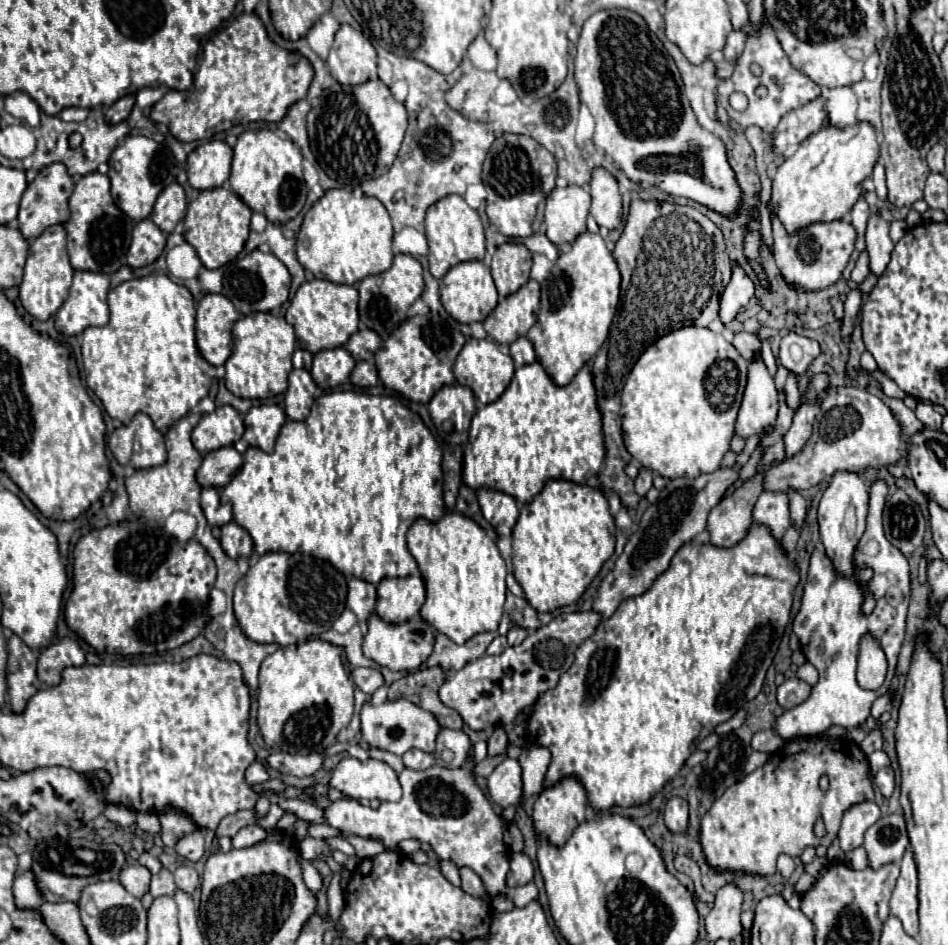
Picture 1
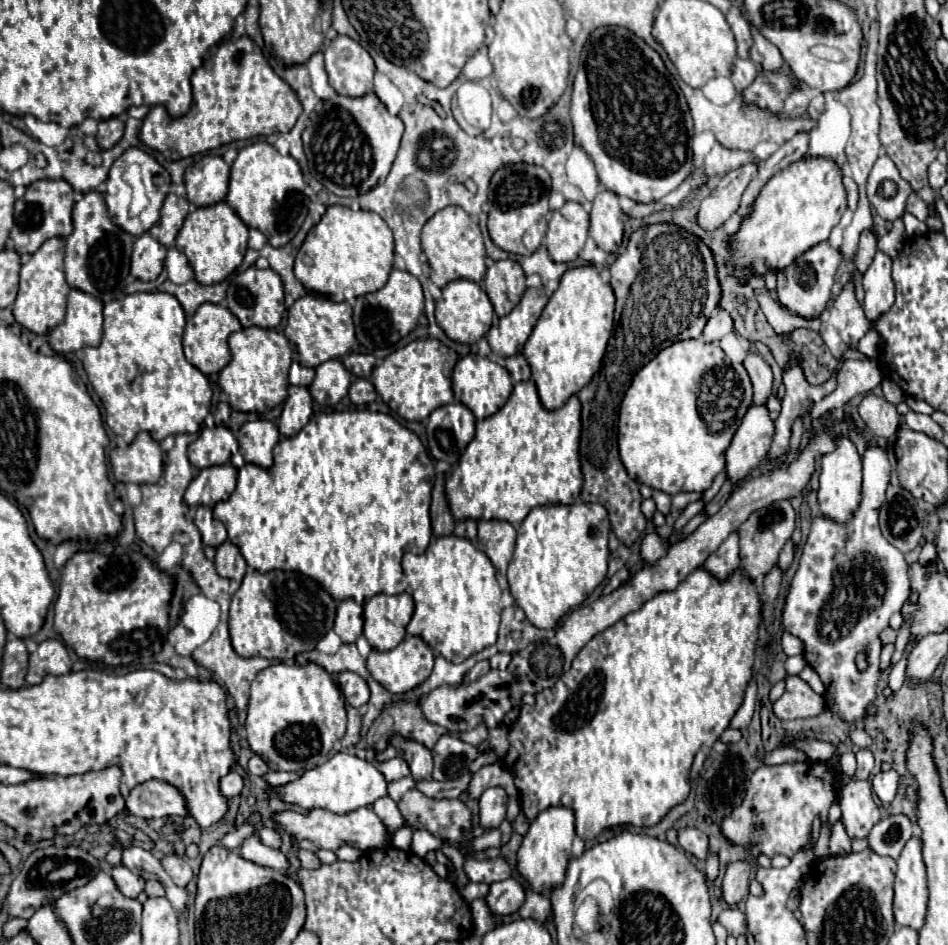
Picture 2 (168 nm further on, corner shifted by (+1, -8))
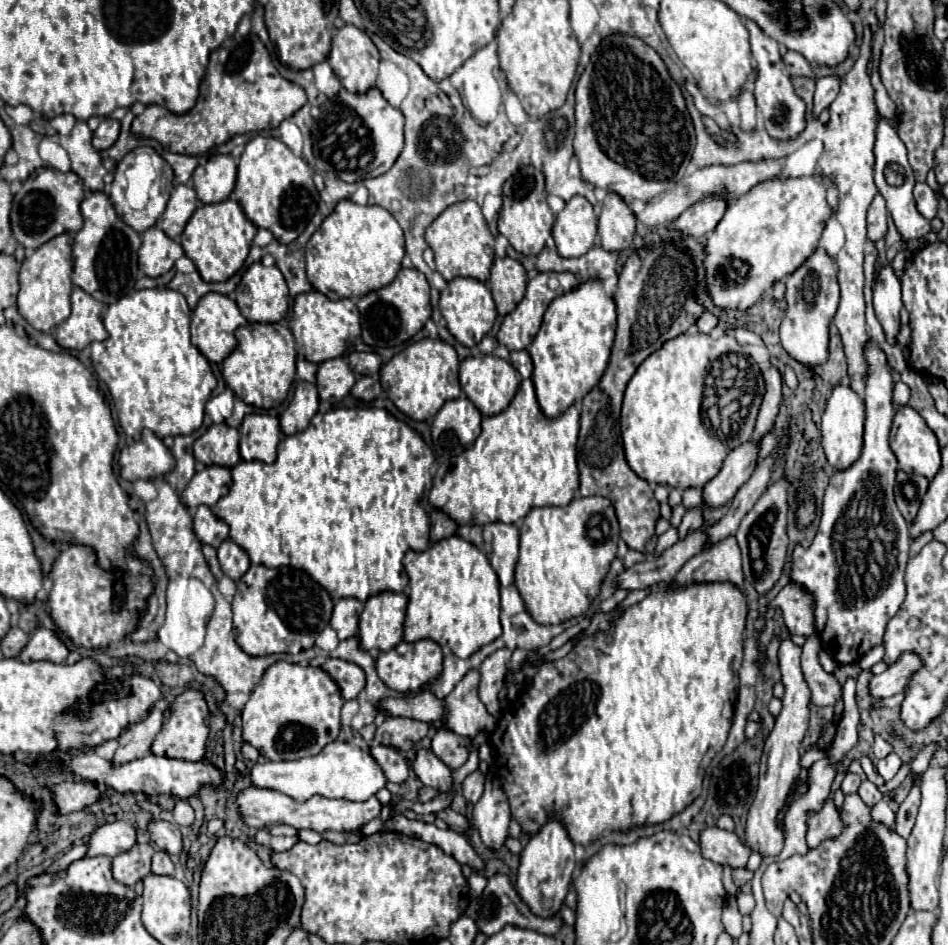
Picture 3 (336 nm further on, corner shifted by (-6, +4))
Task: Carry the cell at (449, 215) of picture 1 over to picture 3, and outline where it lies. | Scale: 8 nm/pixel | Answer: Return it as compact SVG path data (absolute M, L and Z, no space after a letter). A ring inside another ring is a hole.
M467 199L459 201L455 205L449 205L425 231L425 241L435 253L435 265L437 271L443 275L445 281L451 281L455 277L471 277L481 283L489 279L489 269L493 265L493 247L495 237L491 235L483 215L481 207Z

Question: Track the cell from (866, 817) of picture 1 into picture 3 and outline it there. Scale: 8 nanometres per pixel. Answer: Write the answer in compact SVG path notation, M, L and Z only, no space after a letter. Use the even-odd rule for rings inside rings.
M863 781L861 787L859 787L859 795L863 797L863 801L871 807L875 807L881 799L883 799L883 793L877 789L877 785L873 785L871 781Z

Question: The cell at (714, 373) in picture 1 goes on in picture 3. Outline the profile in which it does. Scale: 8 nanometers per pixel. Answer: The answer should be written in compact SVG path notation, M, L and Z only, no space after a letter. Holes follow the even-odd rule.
M697 331L681 333L649 355L627 383L621 409L621 437L629 467L649 483L677 489L703 487L719 473L727 453L751 439L763 393L765 383L759 365L735 339L727 335L711 339Z

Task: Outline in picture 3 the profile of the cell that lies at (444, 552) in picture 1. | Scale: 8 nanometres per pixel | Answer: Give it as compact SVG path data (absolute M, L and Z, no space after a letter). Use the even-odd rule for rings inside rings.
M453 535L423 553L407 551L403 567L409 577L403 641L415 643L419 639L431 639L459 659L467 659L501 635L499 581L487 555L475 545Z

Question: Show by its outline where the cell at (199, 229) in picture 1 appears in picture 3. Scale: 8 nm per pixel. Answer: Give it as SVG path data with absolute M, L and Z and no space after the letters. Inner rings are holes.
M225 199L221 203L199 207L187 221L179 243L185 249L185 255L195 263L201 279L207 283L217 283L227 281L243 267L253 245L255 233L257 227L245 217L241 205L233 199Z

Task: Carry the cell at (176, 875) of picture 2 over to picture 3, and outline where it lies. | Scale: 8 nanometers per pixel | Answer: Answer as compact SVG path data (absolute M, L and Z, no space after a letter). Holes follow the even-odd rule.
M151 819L147 825L147 831L151 835L151 839L169 855L179 855L183 851L183 843L181 843L181 833L179 827L169 823L169 821L155 821Z

